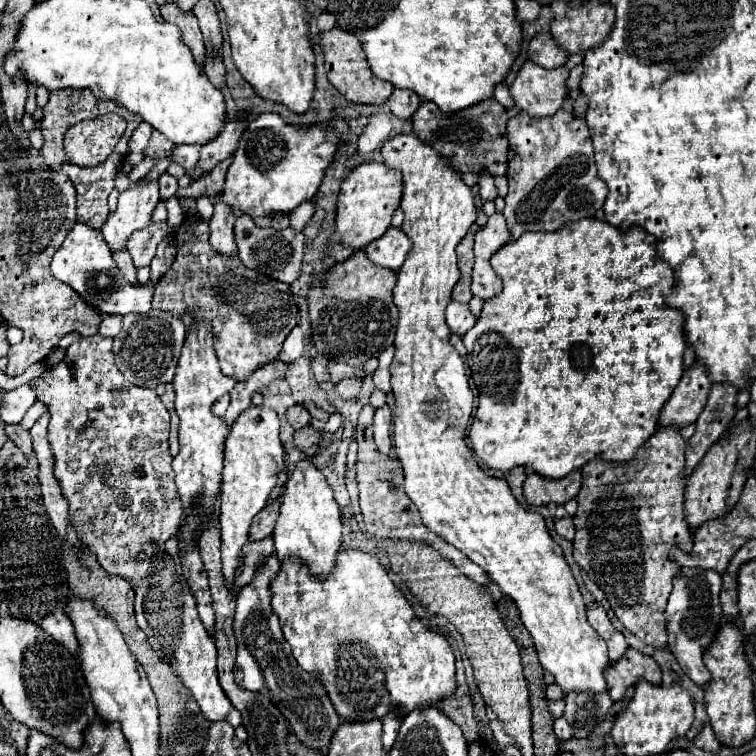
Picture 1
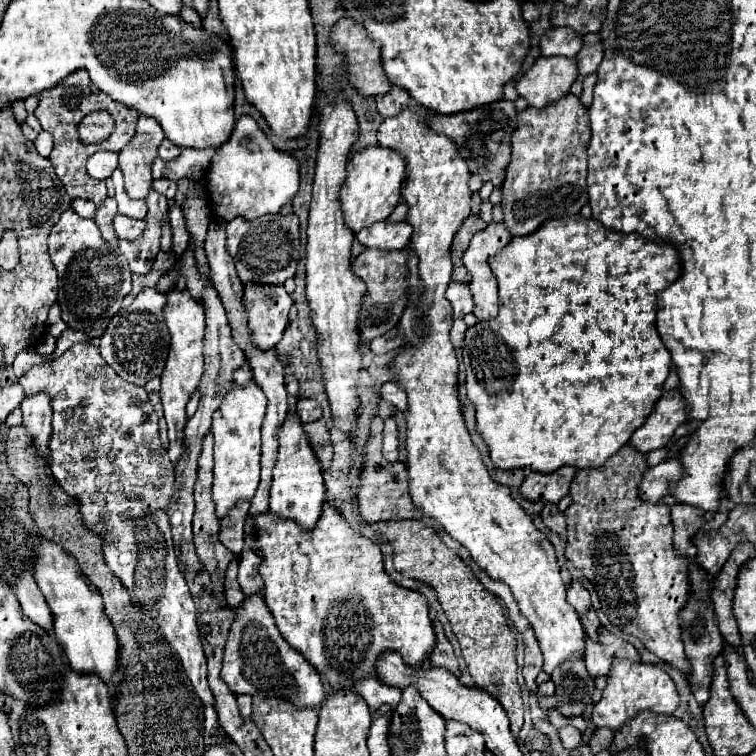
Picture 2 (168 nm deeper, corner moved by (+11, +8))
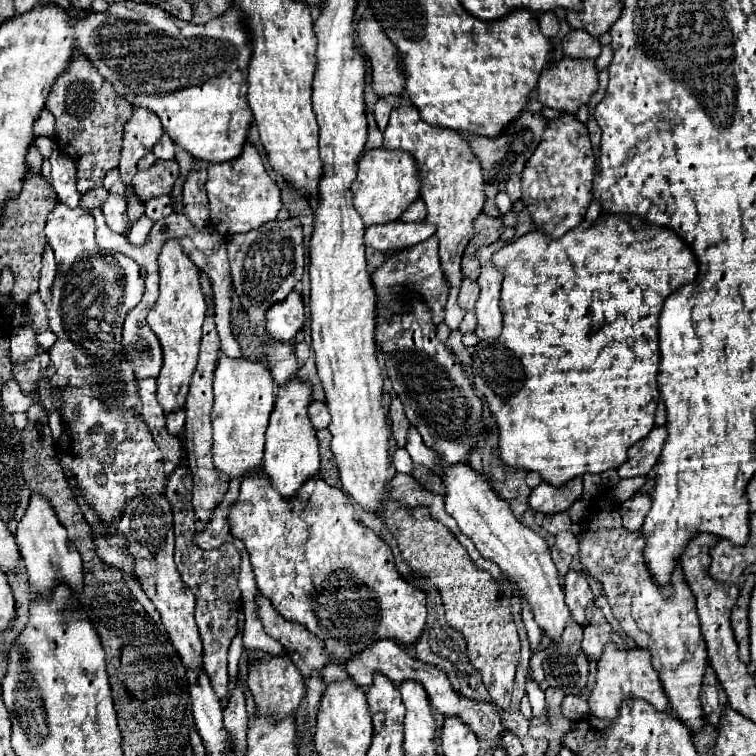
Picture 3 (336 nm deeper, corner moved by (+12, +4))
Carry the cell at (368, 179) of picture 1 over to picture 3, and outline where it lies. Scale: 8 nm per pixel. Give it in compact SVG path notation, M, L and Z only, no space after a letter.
M372 149L358 159L358 177L352 183L350 191L354 195L354 209L362 217L364 225L390 223L398 219L412 201L418 199L418 175L414 159L404 151L388 151L388 149Z

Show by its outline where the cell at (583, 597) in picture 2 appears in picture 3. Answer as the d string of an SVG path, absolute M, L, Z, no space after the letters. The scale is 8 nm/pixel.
M568 571L566 579L564 579L564 593L566 593L566 605L568 605L574 621L578 625L586 627L586 607L594 603L586 577L582 577L576 571Z

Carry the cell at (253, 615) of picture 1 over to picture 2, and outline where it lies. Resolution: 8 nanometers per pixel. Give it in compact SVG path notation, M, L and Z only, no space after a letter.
M249 597L245 599L243 607L237 609L233 629L227 637L221 677L235 695L255 695L259 691L265 691L265 695L291 699L295 701L295 705L301 707L319 707L325 699L319 673L313 669L313 665L305 661L301 653L297 653L283 641L263 597Z

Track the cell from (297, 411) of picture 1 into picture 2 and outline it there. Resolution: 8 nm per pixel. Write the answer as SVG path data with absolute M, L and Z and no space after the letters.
M299 399L297 407L295 407L301 423L311 423L311 421L319 421L321 419L321 405L315 399Z

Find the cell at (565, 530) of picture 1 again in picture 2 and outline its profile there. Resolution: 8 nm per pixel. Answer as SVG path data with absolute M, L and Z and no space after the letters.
M547 503L543 513L541 513L541 519L543 523L547 525L547 529L551 529L553 533L563 533L565 527L567 527L567 521L565 521L565 513L561 513L557 509L557 505L553 503Z

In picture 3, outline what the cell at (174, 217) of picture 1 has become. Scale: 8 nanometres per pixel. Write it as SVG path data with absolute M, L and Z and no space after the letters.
M168 241L162 247L158 255L158 265L160 265L160 297L148 313L148 325L158 335L164 351L164 365L158 375L156 397L164 413L170 415L180 407L184 407L188 395L188 385L200 353L206 301L198 283L198 269L176 241Z

